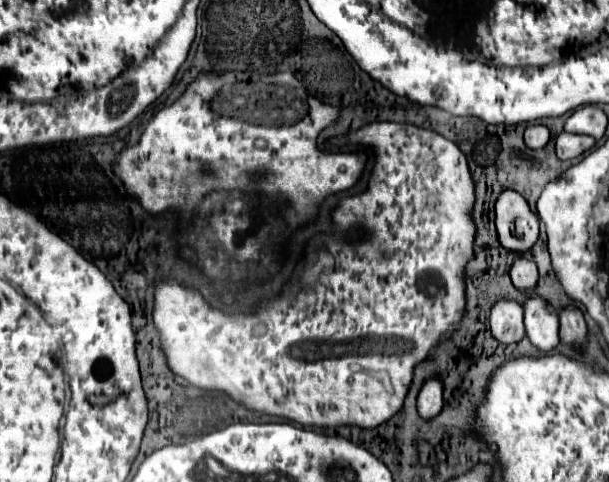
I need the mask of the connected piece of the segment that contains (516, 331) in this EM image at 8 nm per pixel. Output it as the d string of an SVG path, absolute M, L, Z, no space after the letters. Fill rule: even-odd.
M505 298L497 300L491 308L489 324L491 324L491 334L505 346L517 344L525 336L523 308L513 300L505 300Z

